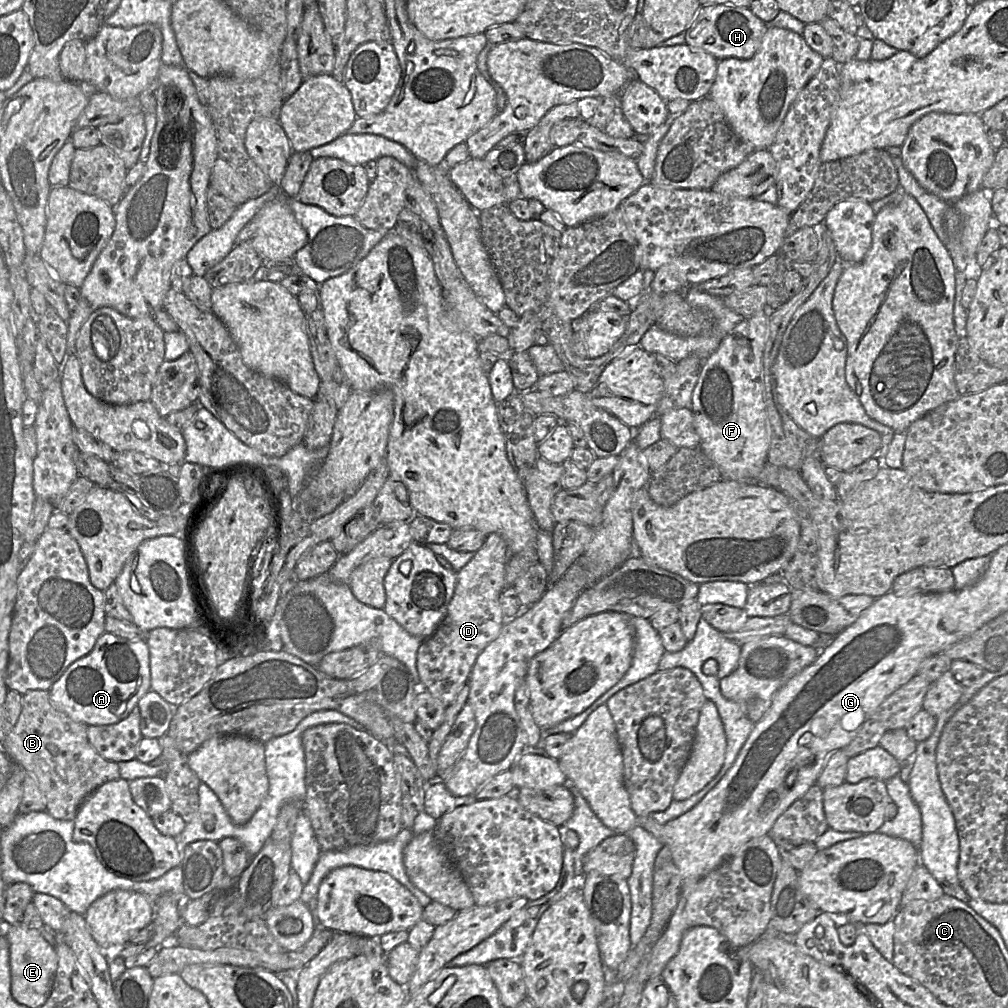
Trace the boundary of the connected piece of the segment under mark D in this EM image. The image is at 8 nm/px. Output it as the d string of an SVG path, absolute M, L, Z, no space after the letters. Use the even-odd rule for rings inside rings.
M501 535L486 536L473 558L456 572L456 586L446 614L435 632L418 648L416 665L420 681L446 708L469 681L479 654L498 637L505 623L500 599L506 588L506 551L507 543Z

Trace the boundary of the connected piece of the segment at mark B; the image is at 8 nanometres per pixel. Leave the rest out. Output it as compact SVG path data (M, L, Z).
M32 690L23 695L22 712L14 728L3 740L3 747L18 768L35 777L46 797L46 811L58 820L74 820L79 807L88 795L104 783L120 778L118 764L105 760L90 745L87 726L72 720L57 709L51 702L48 690Z

